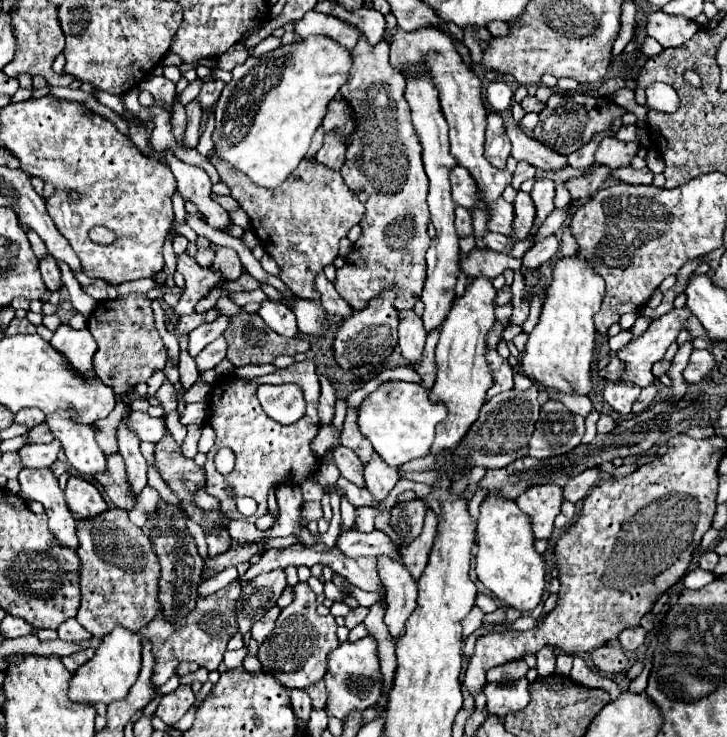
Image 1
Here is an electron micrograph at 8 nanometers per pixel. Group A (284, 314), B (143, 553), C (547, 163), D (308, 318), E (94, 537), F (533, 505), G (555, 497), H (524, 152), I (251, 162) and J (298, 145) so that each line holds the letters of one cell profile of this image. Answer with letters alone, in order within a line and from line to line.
A
B E
C H
D
F G
I J

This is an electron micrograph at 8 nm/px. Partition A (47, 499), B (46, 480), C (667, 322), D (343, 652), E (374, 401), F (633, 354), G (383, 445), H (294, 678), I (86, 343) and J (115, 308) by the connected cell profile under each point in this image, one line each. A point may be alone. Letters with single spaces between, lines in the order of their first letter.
A B
C F
D
E G
H
I
J

